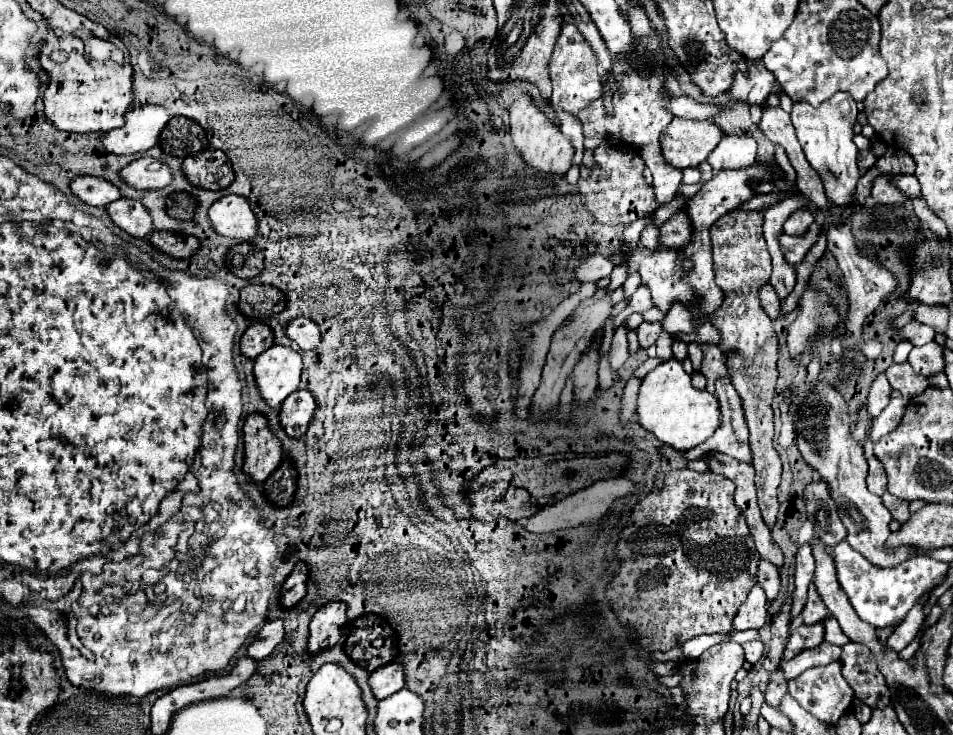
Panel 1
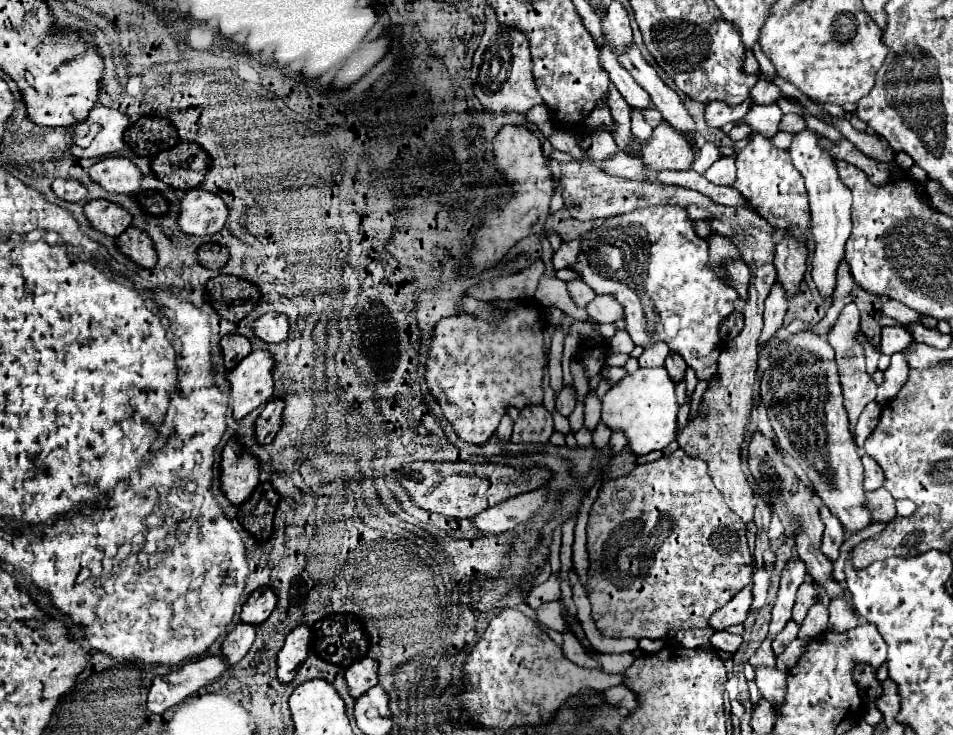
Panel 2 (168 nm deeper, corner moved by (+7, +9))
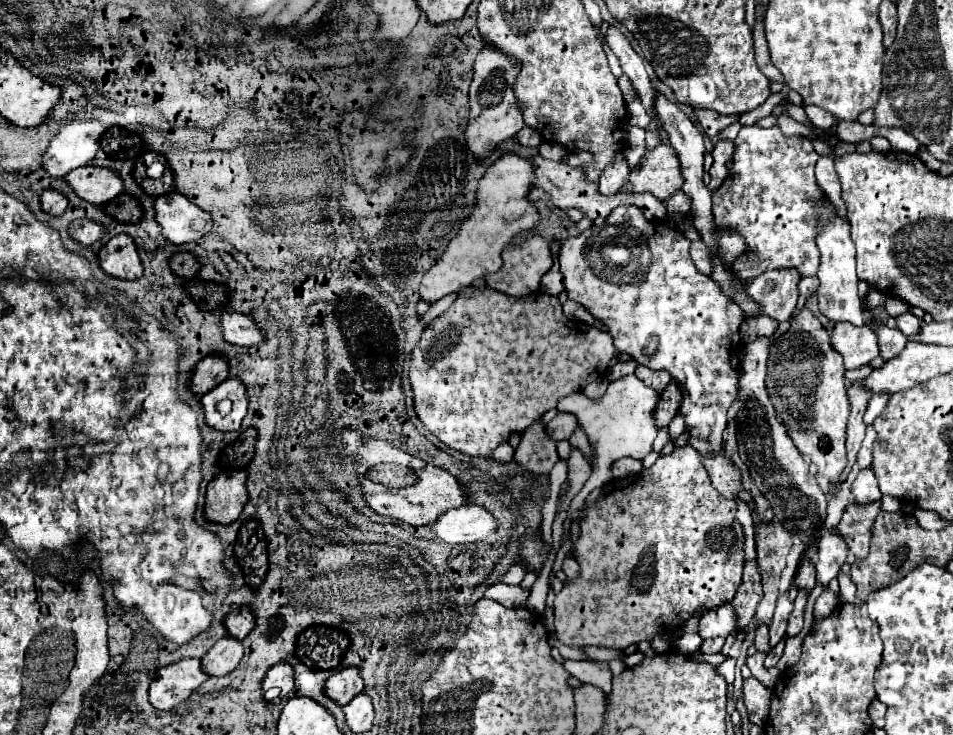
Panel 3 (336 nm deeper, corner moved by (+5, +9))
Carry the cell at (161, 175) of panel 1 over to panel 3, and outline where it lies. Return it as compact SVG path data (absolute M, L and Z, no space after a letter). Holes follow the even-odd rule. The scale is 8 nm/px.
M86 165L70 171L66 183L72 185L78 197L96 205L112 201L124 191L124 179L114 169L96 165Z

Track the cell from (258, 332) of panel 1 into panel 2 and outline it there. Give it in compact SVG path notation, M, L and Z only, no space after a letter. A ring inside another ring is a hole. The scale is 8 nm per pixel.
M224 335L220 339L220 347L224 353L226 371L232 371L252 351L250 341L246 337L240 337L240 335Z

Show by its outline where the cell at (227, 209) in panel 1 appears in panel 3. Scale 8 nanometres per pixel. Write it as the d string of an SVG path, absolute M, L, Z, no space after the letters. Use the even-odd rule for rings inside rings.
M178 191L156 197L156 221L162 225L164 237L172 243L198 241L210 233L214 225L208 211Z

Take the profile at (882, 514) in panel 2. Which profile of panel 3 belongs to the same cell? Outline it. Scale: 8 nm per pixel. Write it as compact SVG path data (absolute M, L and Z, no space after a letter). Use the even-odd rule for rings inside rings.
M874 501L874 503L868 503L868 505L860 505L860 503L852 503L836 531L846 539L848 547L850 547L850 553L848 553L848 561L846 563L854 563L858 559L864 559L868 549L870 549L870 537L872 537L872 525L880 513L880 501Z

